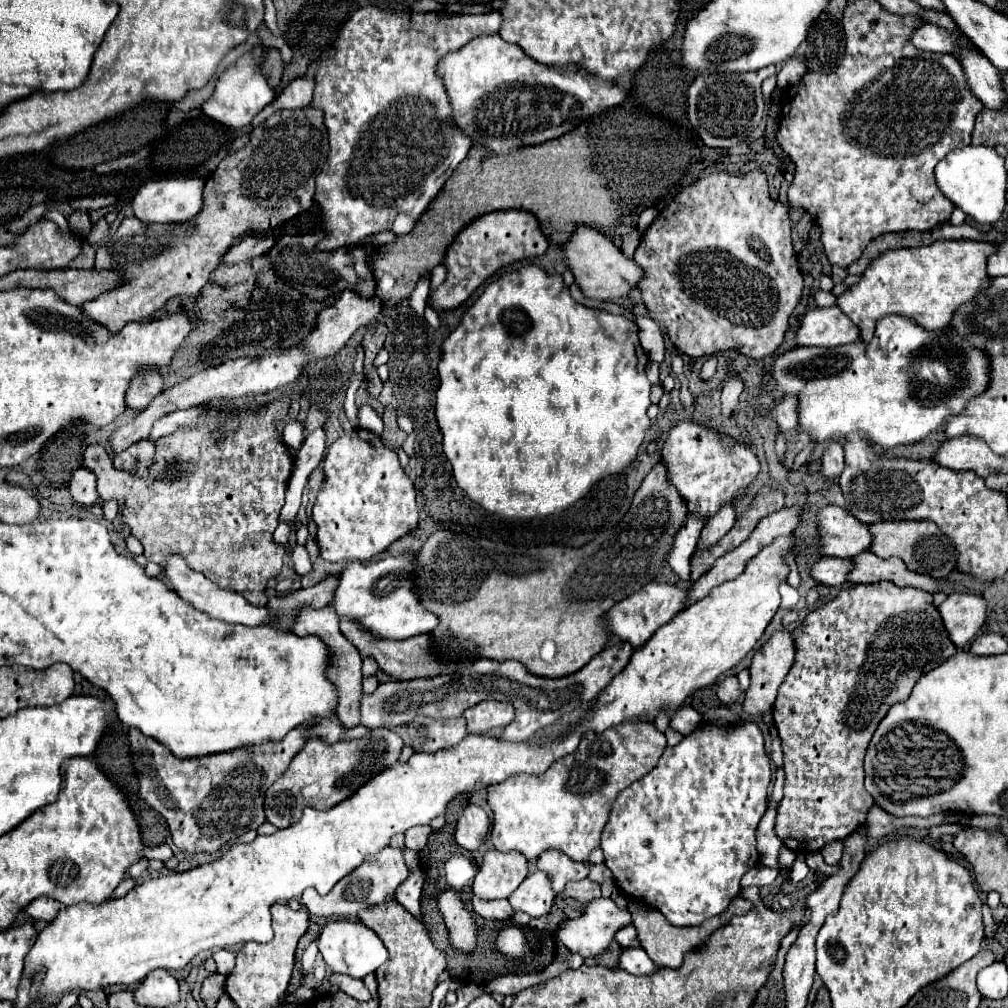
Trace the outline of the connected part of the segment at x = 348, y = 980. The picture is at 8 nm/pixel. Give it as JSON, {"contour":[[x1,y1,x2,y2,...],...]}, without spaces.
{"contour":[[333,973,333,975,329,977,329,981,331,981,333,985,339,985,341,991,345,991,347,995,351,995,351,997,355,997,355,999,361,999,361,1001,369,1001,369,999,371,999,371,993,367,993,367,987,363,985,361,979]]}

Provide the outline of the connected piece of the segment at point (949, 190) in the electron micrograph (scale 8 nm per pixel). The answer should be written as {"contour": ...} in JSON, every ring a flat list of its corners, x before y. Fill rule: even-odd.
{"contour":[[969,145,959,151,951,151,943,161,937,163,935,177,937,187,943,191,943,195,951,199,957,207,961,207,977,223,993,225,1001,221,1007,203,1007,169,1003,165,1003,157,999,157,993,147]]}

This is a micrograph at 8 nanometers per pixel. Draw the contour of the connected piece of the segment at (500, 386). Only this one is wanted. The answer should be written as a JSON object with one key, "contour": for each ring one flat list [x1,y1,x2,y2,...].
{"contour":[[537,265,521,267,517,271,505,273,501,279,489,283,481,297,467,309,461,323,449,337,443,341,443,355,439,361,439,389,435,399,435,419,443,435,443,453,447,455,457,485,485,511,507,517,507,519,533,519,561,513,579,501,597,481,603,477,621,473,635,461,637,449,643,443,643,437,651,425,647,417,649,389,651,383,645,377,645,367,649,357,639,345,637,325,623,315,613,315,601,309,589,309,571,299,563,275,549,273]]}

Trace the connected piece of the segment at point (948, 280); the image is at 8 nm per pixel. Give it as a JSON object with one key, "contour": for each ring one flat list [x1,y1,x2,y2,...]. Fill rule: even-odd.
{"contour":[[971,239,935,241,927,247,887,251,869,265,857,285,839,297,837,307,857,323,863,341,871,341,875,323,889,313,911,315,929,331,945,329,961,305,991,287,985,263,993,251,997,251,995,243]]}

